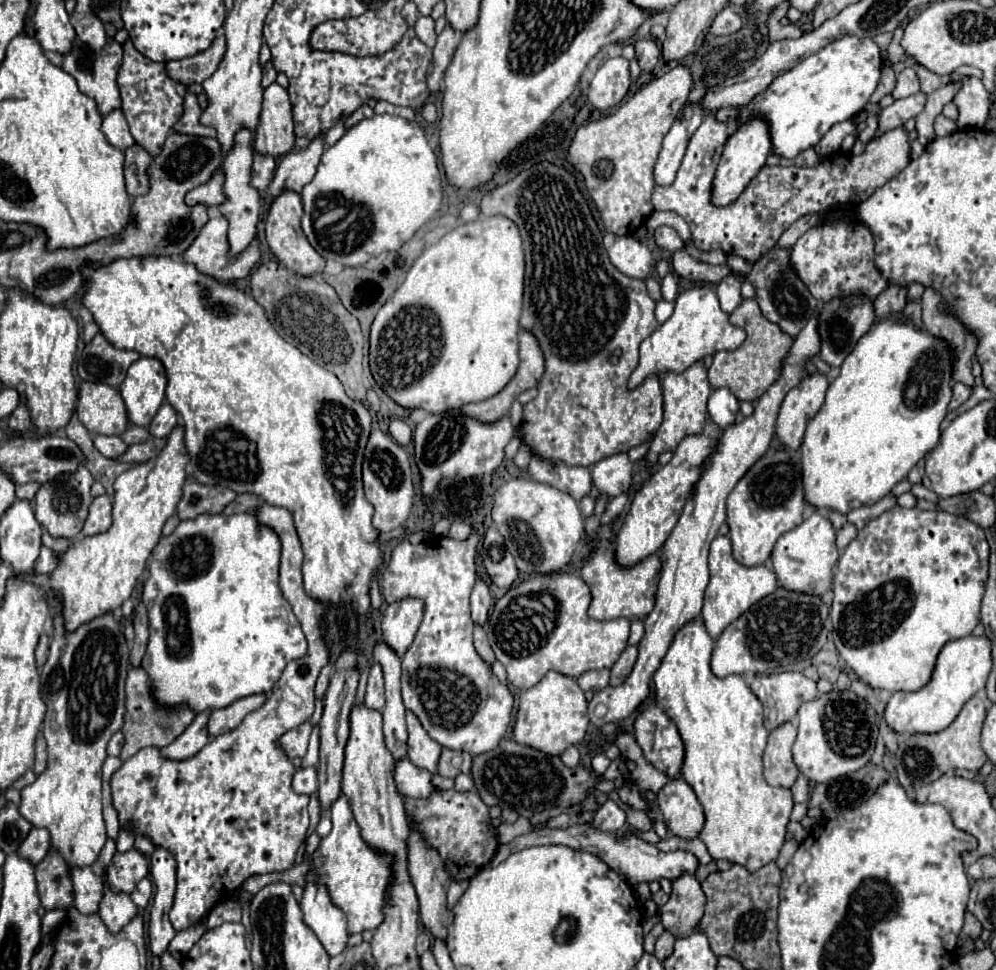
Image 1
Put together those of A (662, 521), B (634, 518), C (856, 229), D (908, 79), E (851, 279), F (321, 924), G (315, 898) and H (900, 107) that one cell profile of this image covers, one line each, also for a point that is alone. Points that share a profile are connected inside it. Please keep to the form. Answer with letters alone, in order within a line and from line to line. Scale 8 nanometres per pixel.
A B
C E
D
F G
H

